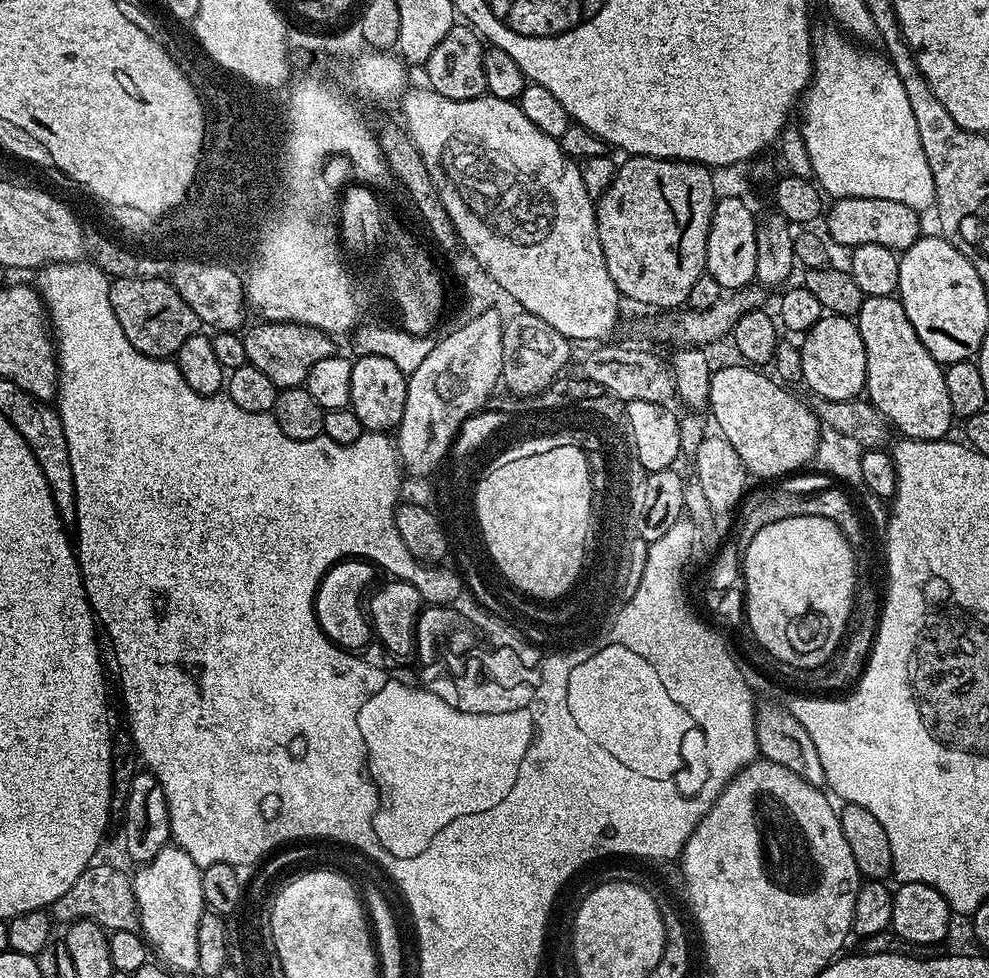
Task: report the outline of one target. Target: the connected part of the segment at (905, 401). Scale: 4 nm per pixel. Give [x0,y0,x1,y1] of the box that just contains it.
[858,295,954,440]

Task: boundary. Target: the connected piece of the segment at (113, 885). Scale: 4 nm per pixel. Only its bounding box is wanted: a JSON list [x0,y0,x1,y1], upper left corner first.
[55,862,141,932]

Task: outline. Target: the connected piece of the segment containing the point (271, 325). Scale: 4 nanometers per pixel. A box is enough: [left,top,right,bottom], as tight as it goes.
[244,320,334,389]

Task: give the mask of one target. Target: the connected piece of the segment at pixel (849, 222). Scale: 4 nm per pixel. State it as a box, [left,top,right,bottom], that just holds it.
[826,199,922,250]

